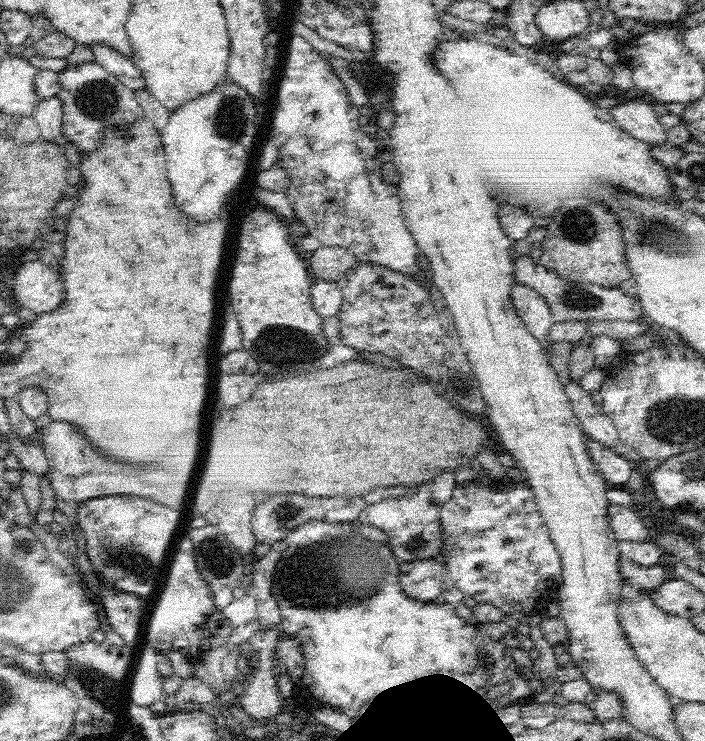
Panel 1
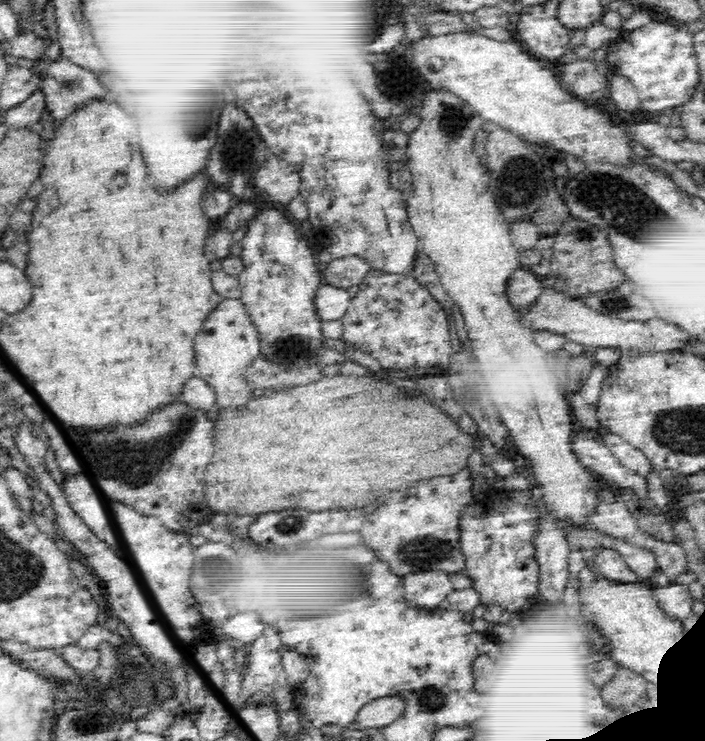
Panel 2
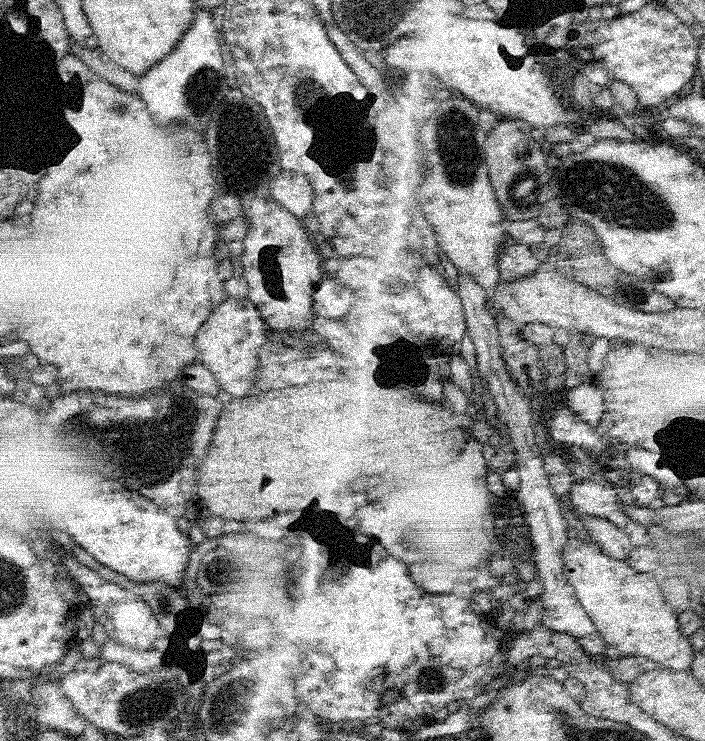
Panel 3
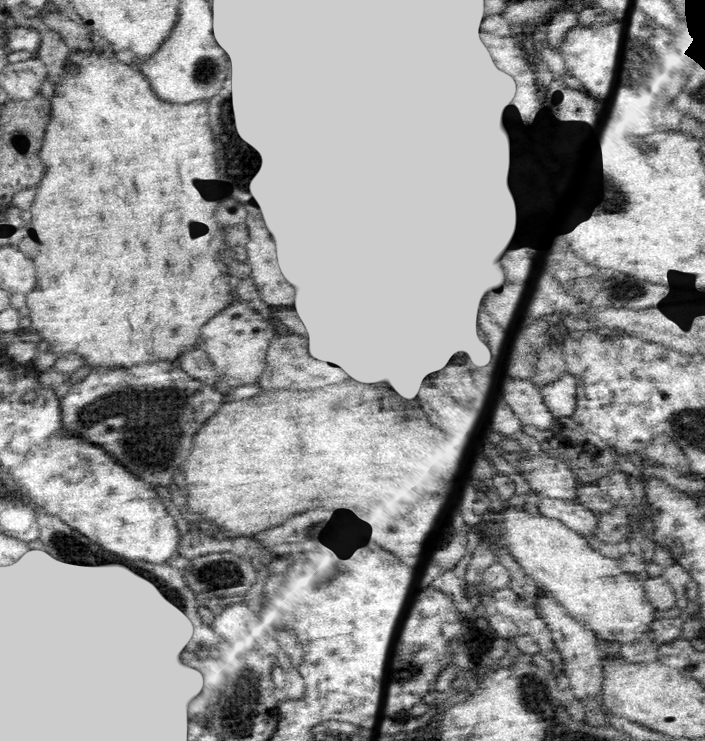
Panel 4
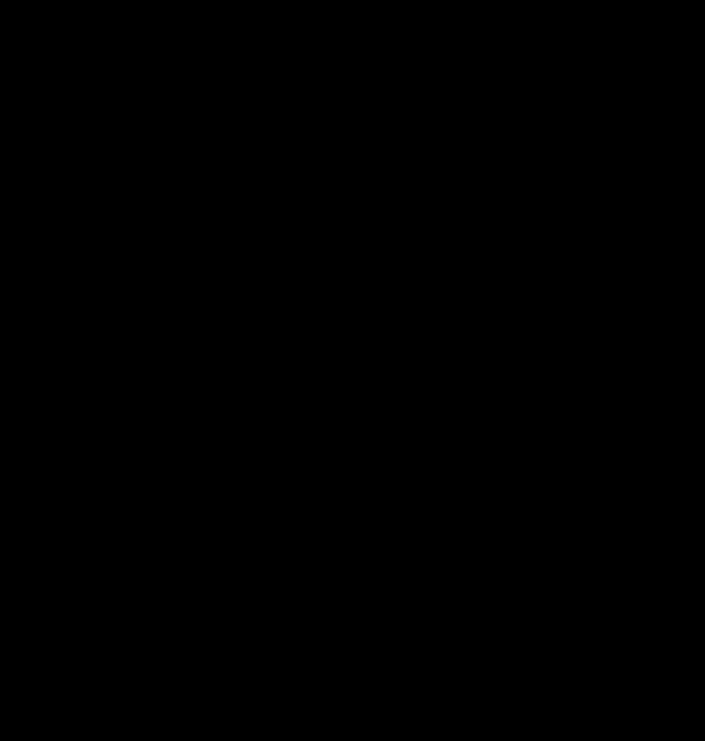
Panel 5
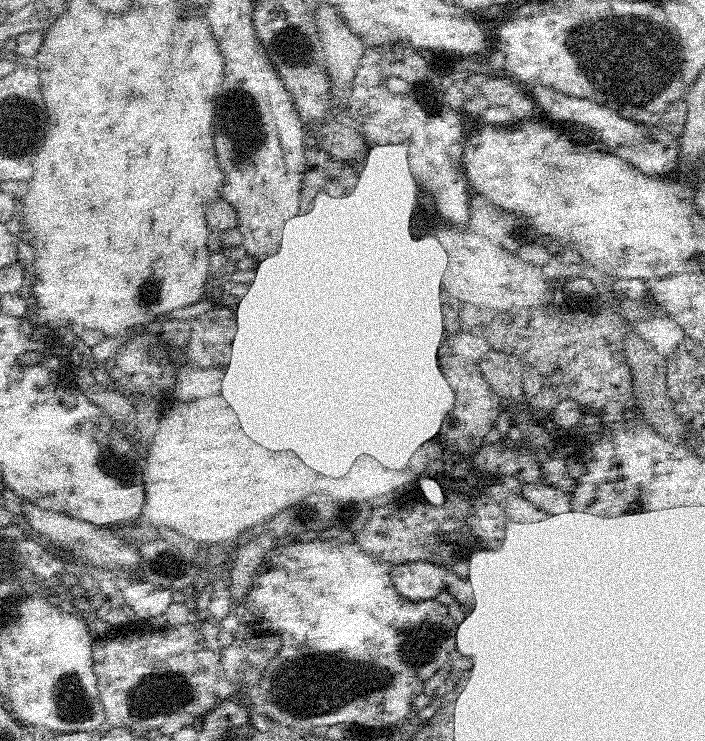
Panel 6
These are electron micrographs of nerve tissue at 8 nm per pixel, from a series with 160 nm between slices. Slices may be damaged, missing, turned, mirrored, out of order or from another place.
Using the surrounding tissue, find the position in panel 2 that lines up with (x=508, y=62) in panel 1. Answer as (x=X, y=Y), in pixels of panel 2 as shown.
(x=518, y=66)

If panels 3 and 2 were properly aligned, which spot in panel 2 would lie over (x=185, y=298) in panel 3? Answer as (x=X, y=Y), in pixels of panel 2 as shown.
(x=178, y=296)

